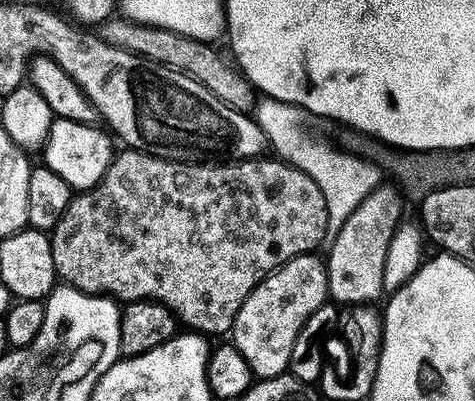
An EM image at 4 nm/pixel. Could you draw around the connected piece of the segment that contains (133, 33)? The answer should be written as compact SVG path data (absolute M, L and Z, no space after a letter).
M111 19L102 26L102 38L108 45L130 51L130 55L138 55L158 63L162 67L170 67L206 87L210 95L222 99L226 107L230 107L239 113L251 114L258 104L257 90L252 88L248 78L240 72L239 68L230 64L229 58L222 57L215 44L198 39L190 39L186 35L178 35L174 31L166 31L162 27L150 27L149 25L135 25L127 19Z

